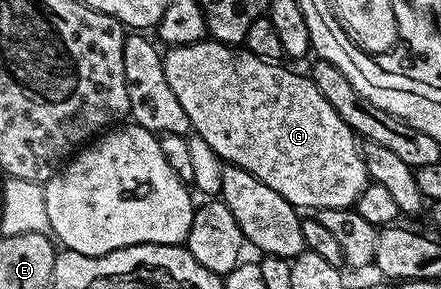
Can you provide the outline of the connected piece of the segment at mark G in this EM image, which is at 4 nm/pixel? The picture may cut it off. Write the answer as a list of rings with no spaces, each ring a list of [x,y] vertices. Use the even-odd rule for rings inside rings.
[[[211,39],[189,45],[174,45],[167,52],[163,54],[166,83],[170,83],[174,96],[178,98],[178,103],[182,103],[182,111],[186,111],[194,133],[201,136],[210,145],[221,162],[237,165],[250,171],[250,175],[262,179],[262,183],[266,183],[266,187],[274,187],[274,191],[278,191],[278,195],[282,195],[291,205],[297,206],[301,210],[350,209],[355,206],[358,195],[362,195],[362,191],[368,186],[370,180],[366,171],[364,154],[358,144],[356,134],[340,118],[338,111],[334,111],[334,107],[330,107],[330,103],[326,103],[326,99],[322,99],[322,91],[318,91],[318,87],[314,87],[311,76],[304,74],[303,77],[300,73],[291,73],[290,70],[283,69],[285,67],[283,64],[263,61],[243,47],[223,45],[222,42]]]

